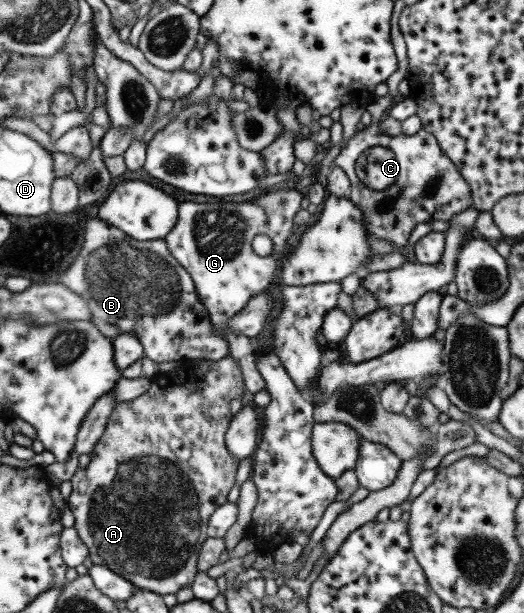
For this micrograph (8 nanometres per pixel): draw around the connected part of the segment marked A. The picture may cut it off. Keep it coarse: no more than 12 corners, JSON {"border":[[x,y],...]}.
{"border":[[236,362],[112,406],[66,506],[93,564],[189,587],[238,457]]}

